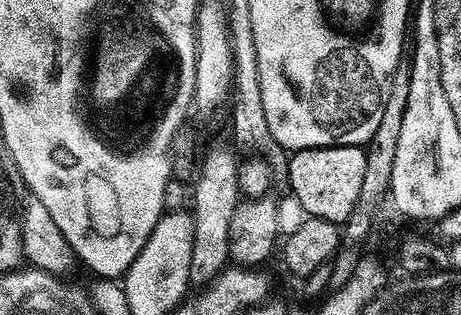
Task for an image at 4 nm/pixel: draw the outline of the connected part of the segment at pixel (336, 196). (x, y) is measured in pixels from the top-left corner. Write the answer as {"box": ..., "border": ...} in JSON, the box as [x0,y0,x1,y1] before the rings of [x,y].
{"box":[287,145,365,221],"border":[[[326,145],[320,149],[297,149],[290,157],[287,181],[291,184],[292,195],[304,209],[302,212],[308,217],[320,217],[326,221],[347,221],[349,211],[353,211],[353,203],[357,203],[365,176],[363,149],[357,145]]]}

